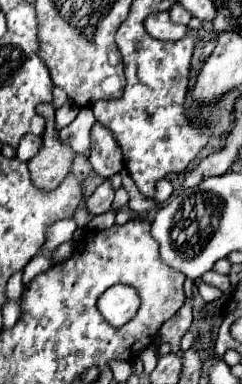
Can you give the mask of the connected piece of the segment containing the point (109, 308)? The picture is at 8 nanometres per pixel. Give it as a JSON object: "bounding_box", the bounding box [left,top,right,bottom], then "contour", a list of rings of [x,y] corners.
{"bounding_box":[98,284,138,328],"contour":[[[126,284],[110,286],[100,298],[98,298],[98,310],[102,316],[116,328],[126,324],[134,312],[138,312],[138,292],[134,292]]]}

